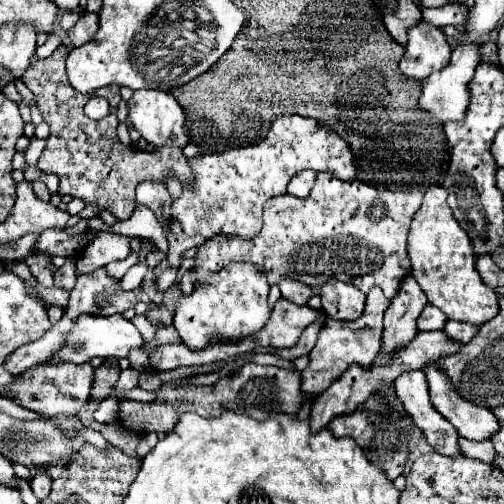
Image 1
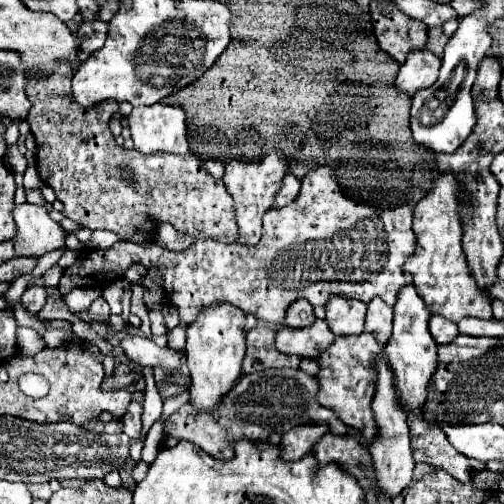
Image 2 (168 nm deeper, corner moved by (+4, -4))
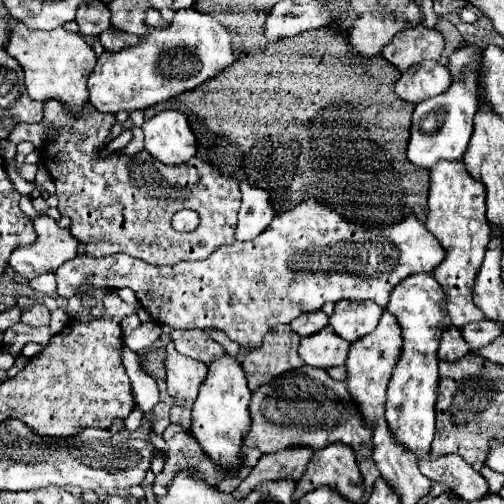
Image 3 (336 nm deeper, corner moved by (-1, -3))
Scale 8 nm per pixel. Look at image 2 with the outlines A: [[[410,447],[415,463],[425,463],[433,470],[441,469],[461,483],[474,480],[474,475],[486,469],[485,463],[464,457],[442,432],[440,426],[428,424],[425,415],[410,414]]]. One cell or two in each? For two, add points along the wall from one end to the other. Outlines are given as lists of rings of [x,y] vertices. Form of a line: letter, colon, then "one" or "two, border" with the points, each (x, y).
A: one

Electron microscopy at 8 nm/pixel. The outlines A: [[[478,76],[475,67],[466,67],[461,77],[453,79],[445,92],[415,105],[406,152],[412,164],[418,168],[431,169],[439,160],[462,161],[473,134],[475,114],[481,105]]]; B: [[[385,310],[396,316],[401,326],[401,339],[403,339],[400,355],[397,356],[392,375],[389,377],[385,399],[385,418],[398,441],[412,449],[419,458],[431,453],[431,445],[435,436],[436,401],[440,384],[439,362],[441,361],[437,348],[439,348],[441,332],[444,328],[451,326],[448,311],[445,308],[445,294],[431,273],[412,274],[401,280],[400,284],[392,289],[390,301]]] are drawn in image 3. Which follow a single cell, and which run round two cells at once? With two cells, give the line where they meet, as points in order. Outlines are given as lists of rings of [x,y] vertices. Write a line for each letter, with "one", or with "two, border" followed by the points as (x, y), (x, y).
A: one
B: one

